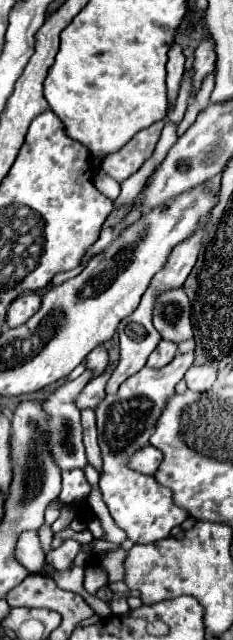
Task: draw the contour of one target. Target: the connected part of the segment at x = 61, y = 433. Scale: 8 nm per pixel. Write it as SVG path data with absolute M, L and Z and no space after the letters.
M86 370L80 378L60 386L50 398L46 398L46 412L50 414L50 450L60 466L60 470L70 468L86 468L86 456L84 456L84 444L82 444L82 426L80 426L80 410L74 404L74 398L80 394L80 390L90 382L93 377L91 370Z

